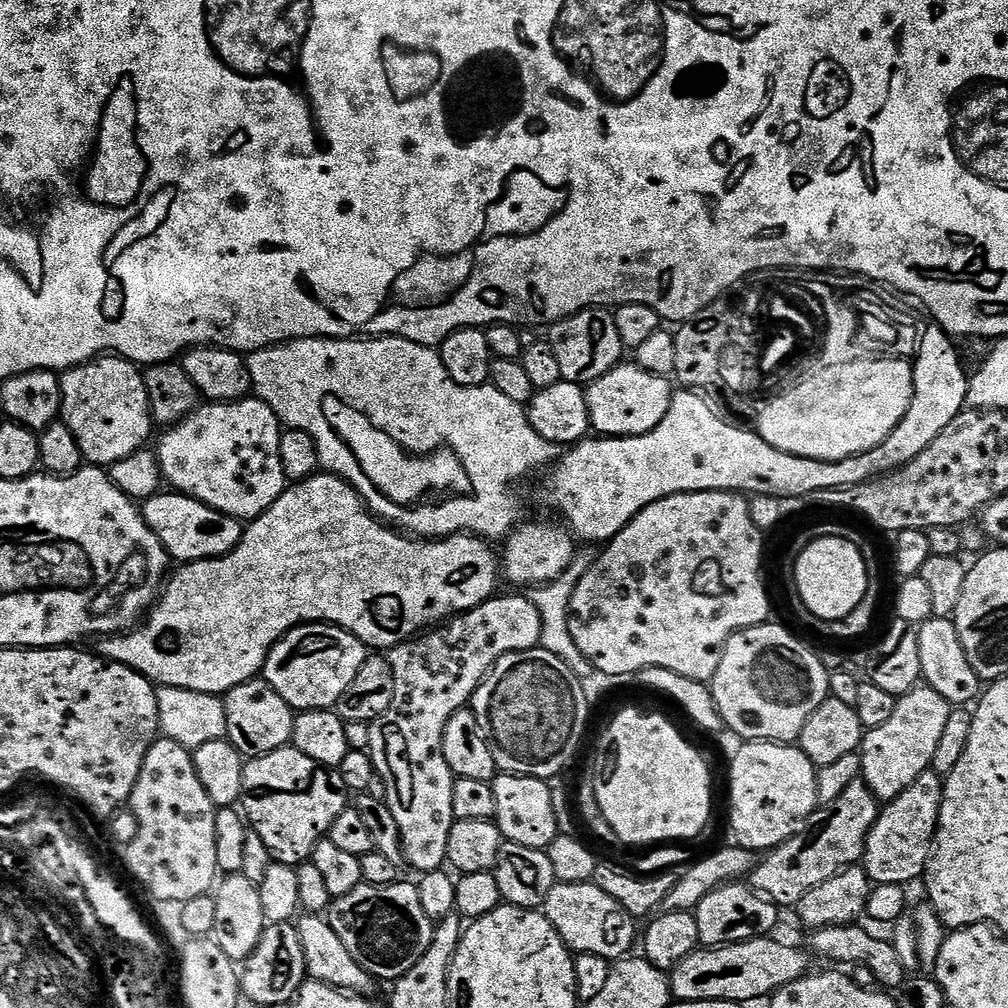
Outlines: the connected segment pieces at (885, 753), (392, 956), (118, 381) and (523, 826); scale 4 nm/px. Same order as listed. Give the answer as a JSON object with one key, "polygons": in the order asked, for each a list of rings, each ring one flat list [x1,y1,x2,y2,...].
{"polygons":[[[917,686,897,699,894,714,883,726,865,731,864,743,859,750,860,770,862,779,868,783,877,800,887,802,898,798,906,786,913,784,918,774,931,769,934,750,938,750,946,718,950,718,952,710,953,705,948,704,938,690]],[[397,882,390,886,359,884,350,894,333,899,326,919,342,938,342,946,350,950,350,958,358,962,377,981,394,982,406,970,410,970,430,950,434,922,422,910,422,898,418,898,416,884]],[[104,354,99,358,69,368,60,376,62,390,62,423,70,426,85,461,92,466,111,466,122,458,134,454,149,443,148,435,154,429,152,411,148,405,148,395,144,385,144,373,137,365,115,354]],[[511,774,497,775,496,779,491,781,494,790,494,802,496,803,496,815,494,822,500,827,500,835,509,844,526,846,527,848,539,848,546,850,554,842,558,834,556,828,556,804,552,801,552,792,549,781,540,780,537,776,513,776]]]}

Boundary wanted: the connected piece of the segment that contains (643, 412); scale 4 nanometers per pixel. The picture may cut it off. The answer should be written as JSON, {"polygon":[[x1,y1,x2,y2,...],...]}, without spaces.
{"polygon":[[621,362,610,369,602,378,587,385,588,422,596,428,601,437,641,436,652,432,662,418,666,418,666,410,670,410,670,402,674,395,673,381,667,376,650,374,650,370,638,367,635,362]]}

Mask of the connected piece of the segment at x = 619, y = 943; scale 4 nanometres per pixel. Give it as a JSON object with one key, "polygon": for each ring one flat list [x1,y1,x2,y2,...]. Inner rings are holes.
{"polygon":[[595,882,586,884,562,884,557,883,550,890,542,909,548,921,558,930,558,934,564,939,573,953,598,954,598,958,606,958,617,961,627,957,633,951,632,943,637,943,637,921,624,907,606,890,602,890]]}

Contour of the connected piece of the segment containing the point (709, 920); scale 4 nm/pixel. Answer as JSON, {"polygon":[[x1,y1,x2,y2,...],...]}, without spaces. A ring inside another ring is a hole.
{"polygon":[[733,882,723,884,720,888,716,888,713,892,706,894,698,902,694,915,698,922,698,938,701,945,705,948,721,948,738,942,756,940,759,936,771,937,775,933,772,931,775,930,776,923,780,920,780,912,781,909,773,904,767,896,761,896,759,892,754,891,751,883]]}

